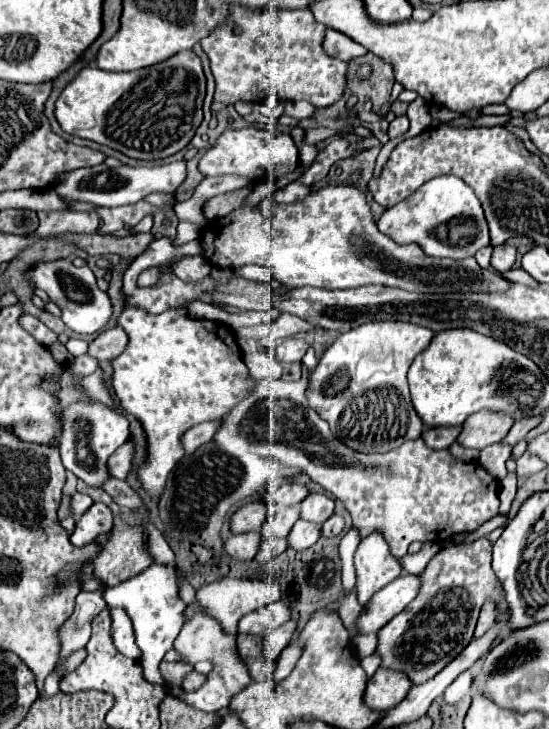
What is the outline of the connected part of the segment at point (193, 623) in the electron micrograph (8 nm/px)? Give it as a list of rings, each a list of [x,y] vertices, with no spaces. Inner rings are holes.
[[[198,614],[196,618],[192,618],[180,630],[180,634],[176,638],[176,650],[182,654],[183,662],[187,664],[193,660],[210,660],[210,662],[214,662],[214,670],[210,672],[206,684],[200,690],[196,690],[192,694],[188,694],[188,692],[180,694],[180,700],[188,702],[190,706],[194,706],[202,712],[218,712],[222,708],[228,708],[230,700],[252,682],[250,676],[248,676],[246,664],[236,654],[236,638],[228,636],[220,628],[220,624],[216,624],[212,618],[208,618],[204,614]]]

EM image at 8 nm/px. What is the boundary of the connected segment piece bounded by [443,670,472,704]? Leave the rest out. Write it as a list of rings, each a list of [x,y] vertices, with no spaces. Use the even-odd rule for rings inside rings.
[[[469,670],[463,672],[444,691],[444,698],[449,704],[456,704],[470,693],[472,676]]]

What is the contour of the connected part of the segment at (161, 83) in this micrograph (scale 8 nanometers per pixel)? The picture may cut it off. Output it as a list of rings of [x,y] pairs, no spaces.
[[[184,50],[136,72],[104,72],[86,66],[60,94],[56,118],[68,134],[110,146],[130,158],[156,160],[176,154],[192,140],[202,122],[204,96],[202,62],[192,50]]]

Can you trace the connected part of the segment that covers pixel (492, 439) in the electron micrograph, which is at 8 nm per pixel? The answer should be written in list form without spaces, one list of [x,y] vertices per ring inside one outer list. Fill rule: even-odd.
[[[482,410],[464,422],[464,430],[458,436],[458,442],[466,448],[482,450],[490,444],[500,442],[514,426],[514,422],[516,420],[508,418],[508,414],[492,414],[492,410]]]

